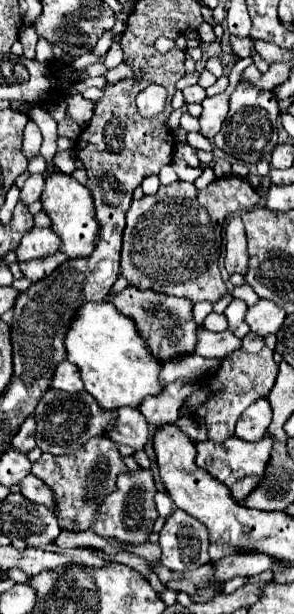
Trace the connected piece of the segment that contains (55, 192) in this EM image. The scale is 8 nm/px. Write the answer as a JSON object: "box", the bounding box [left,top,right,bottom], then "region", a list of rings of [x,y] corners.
{"box":[41,170,99,258],"region":[[[53,170],[45,180],[41,204],[43,204],[43,210],[47,212],[47,216],[53,222],[51,228],[55,230],[55,234],[61,240],[59,252],[67,254],[69,258],[89,256],[95,248],[97,230],[99,230],[99,224],[95,220],[95,206],[93,206],[91,192],[81,182],[77,182],[71,174],[65,174],[61,170]]]}

